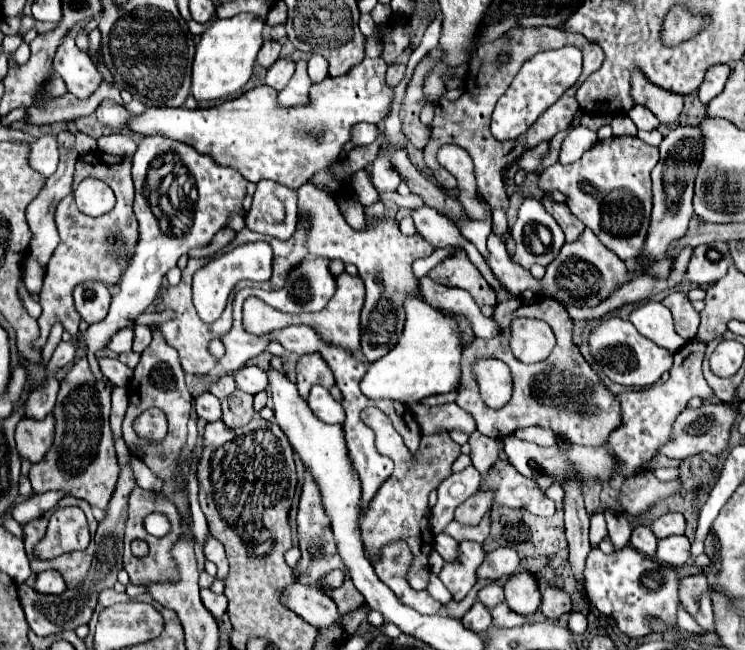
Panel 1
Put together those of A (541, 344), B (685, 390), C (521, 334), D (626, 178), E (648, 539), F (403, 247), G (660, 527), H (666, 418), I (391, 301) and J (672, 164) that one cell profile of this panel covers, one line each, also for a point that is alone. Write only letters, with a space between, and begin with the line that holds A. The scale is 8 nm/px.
A C
B H
D
E
F I
G
J

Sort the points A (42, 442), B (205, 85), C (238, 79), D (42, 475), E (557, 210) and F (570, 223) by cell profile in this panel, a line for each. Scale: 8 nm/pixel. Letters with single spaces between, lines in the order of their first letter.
A
B C
D
E F

